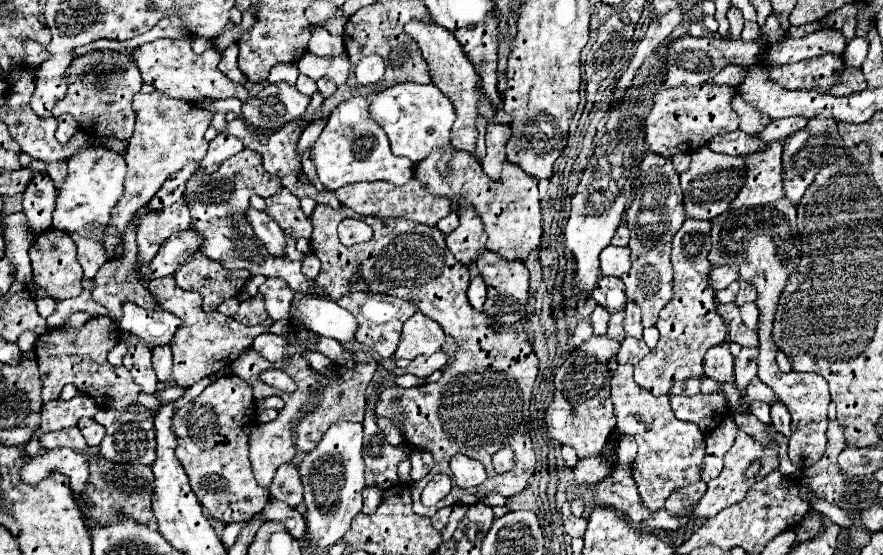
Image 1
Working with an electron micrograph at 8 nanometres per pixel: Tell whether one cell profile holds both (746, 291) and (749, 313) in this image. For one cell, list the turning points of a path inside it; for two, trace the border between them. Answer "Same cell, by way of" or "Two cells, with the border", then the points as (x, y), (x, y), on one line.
Two cells, with the border (739, 307), (742, 307), (748, 303), (756, 303)

